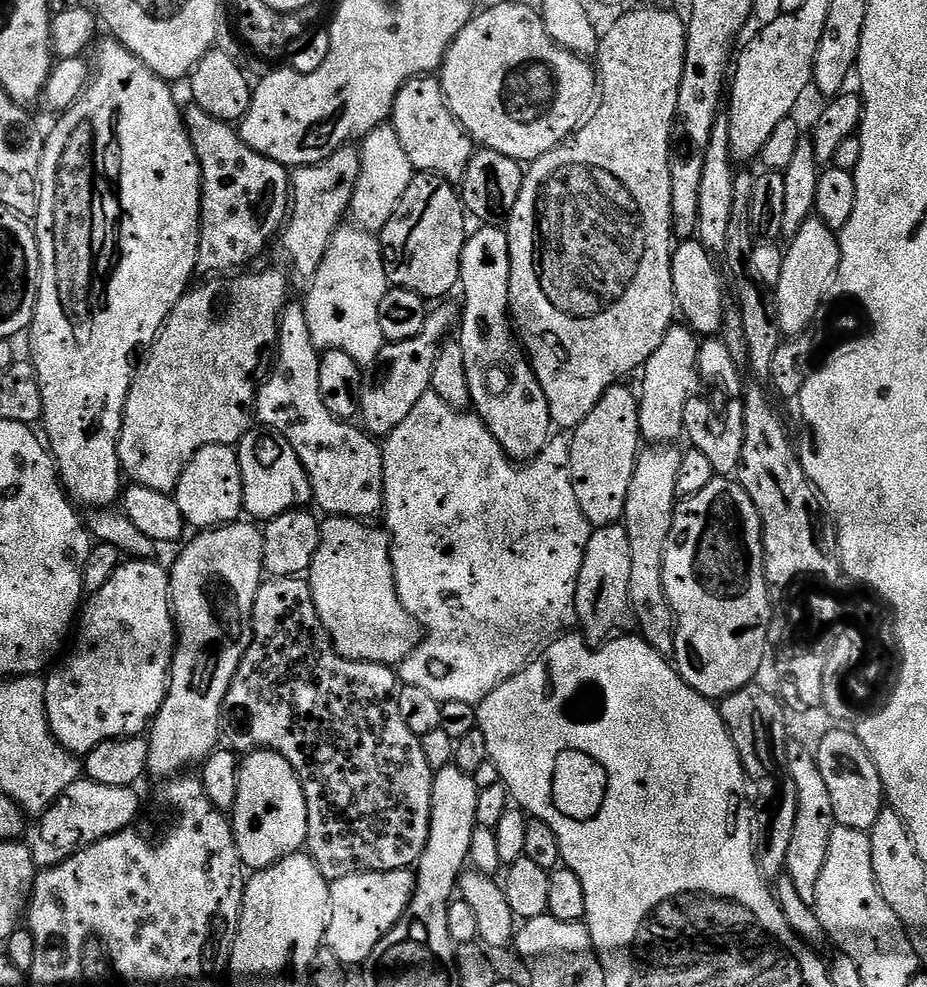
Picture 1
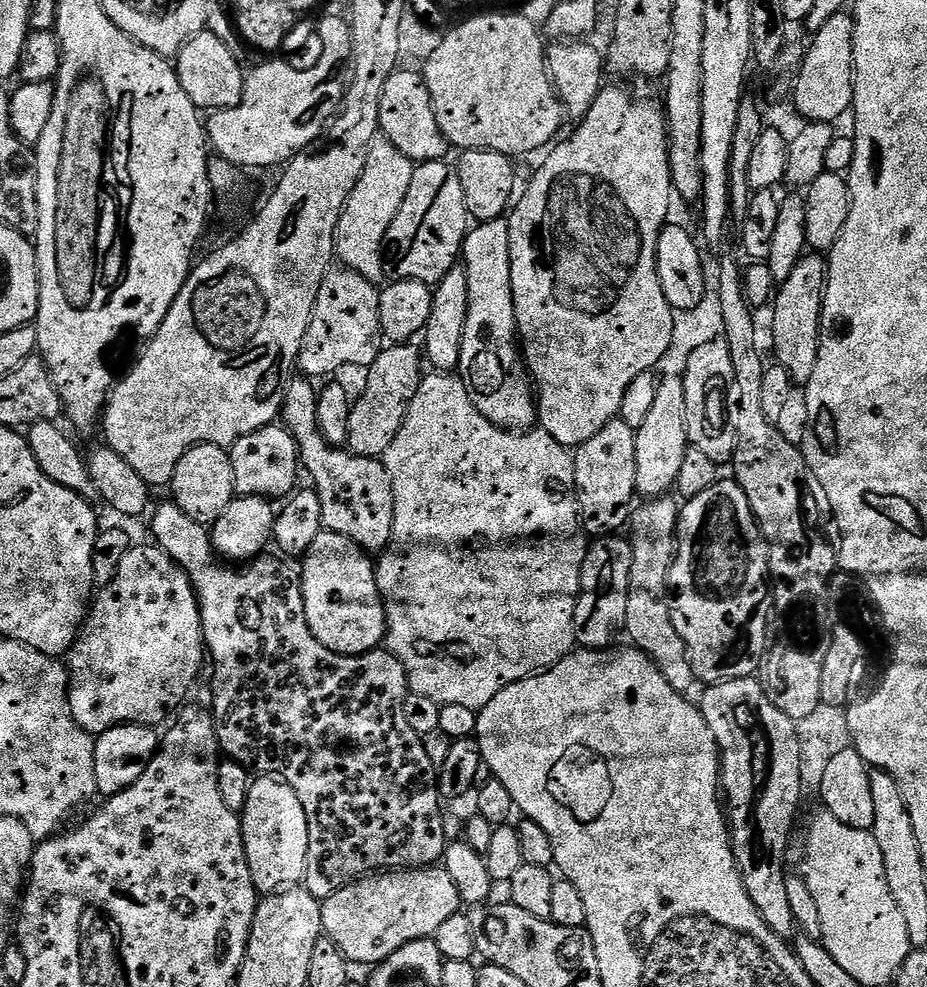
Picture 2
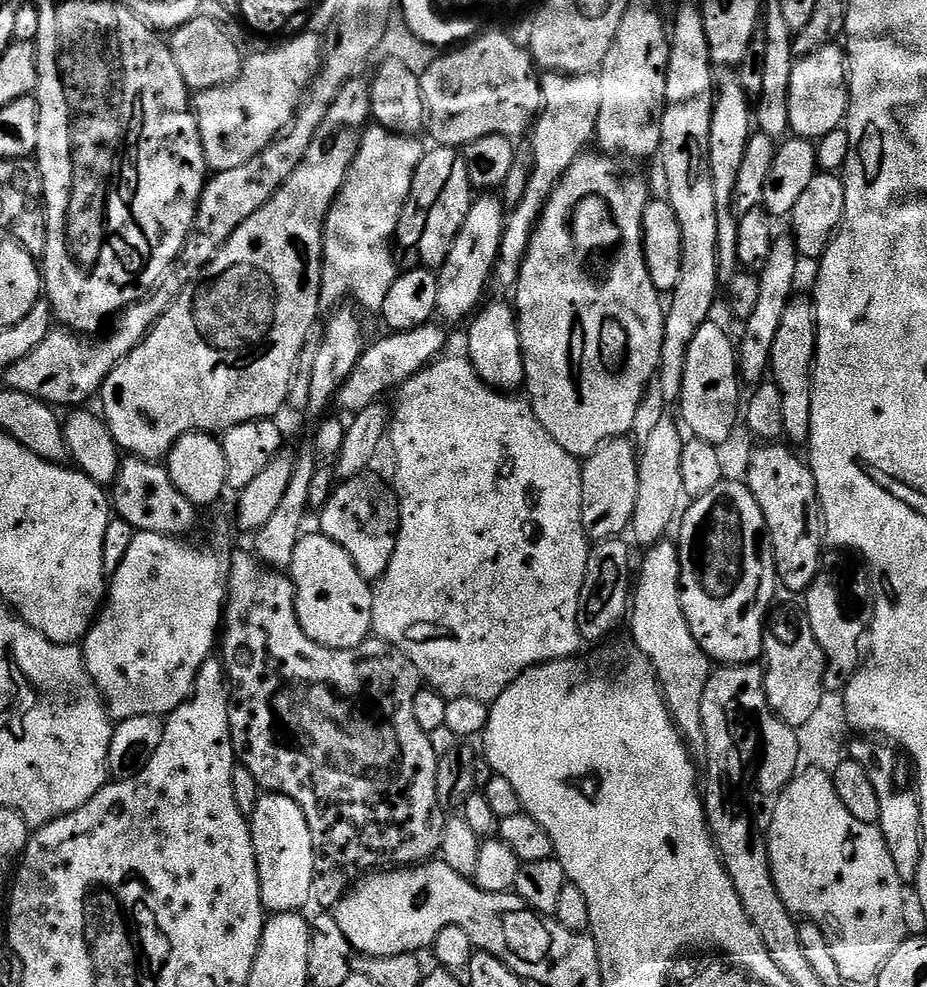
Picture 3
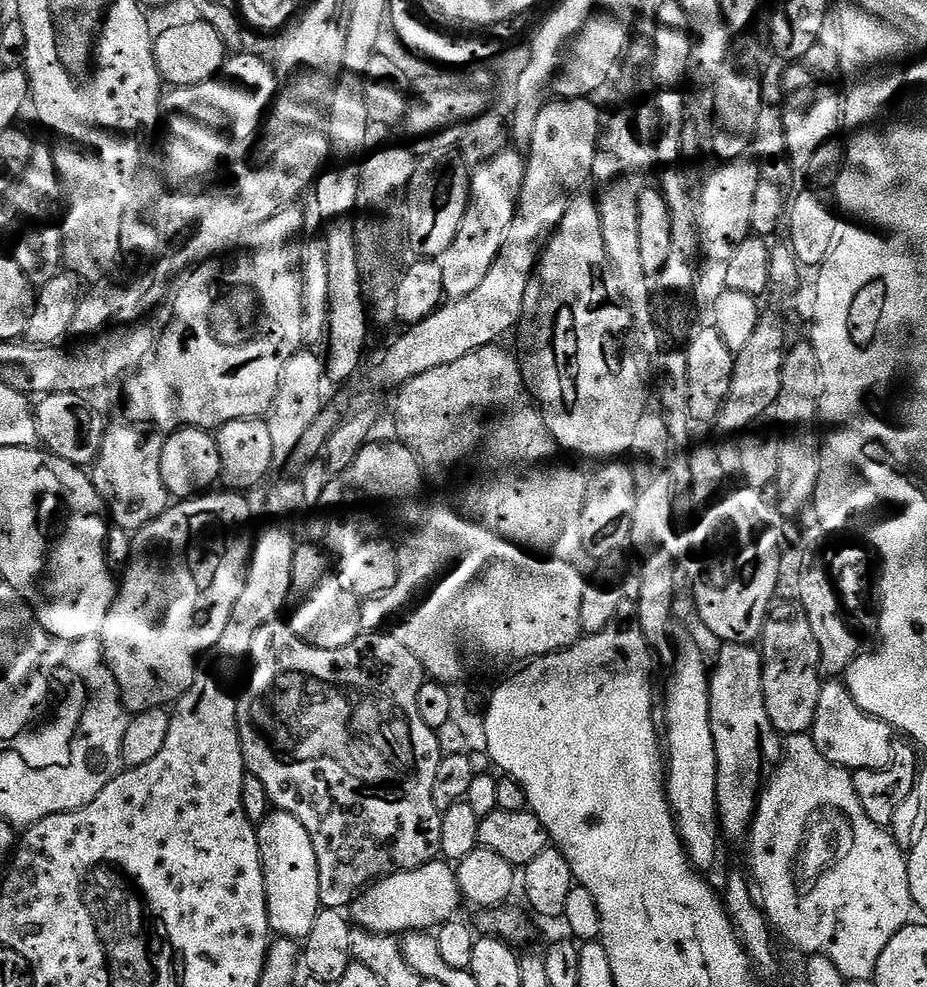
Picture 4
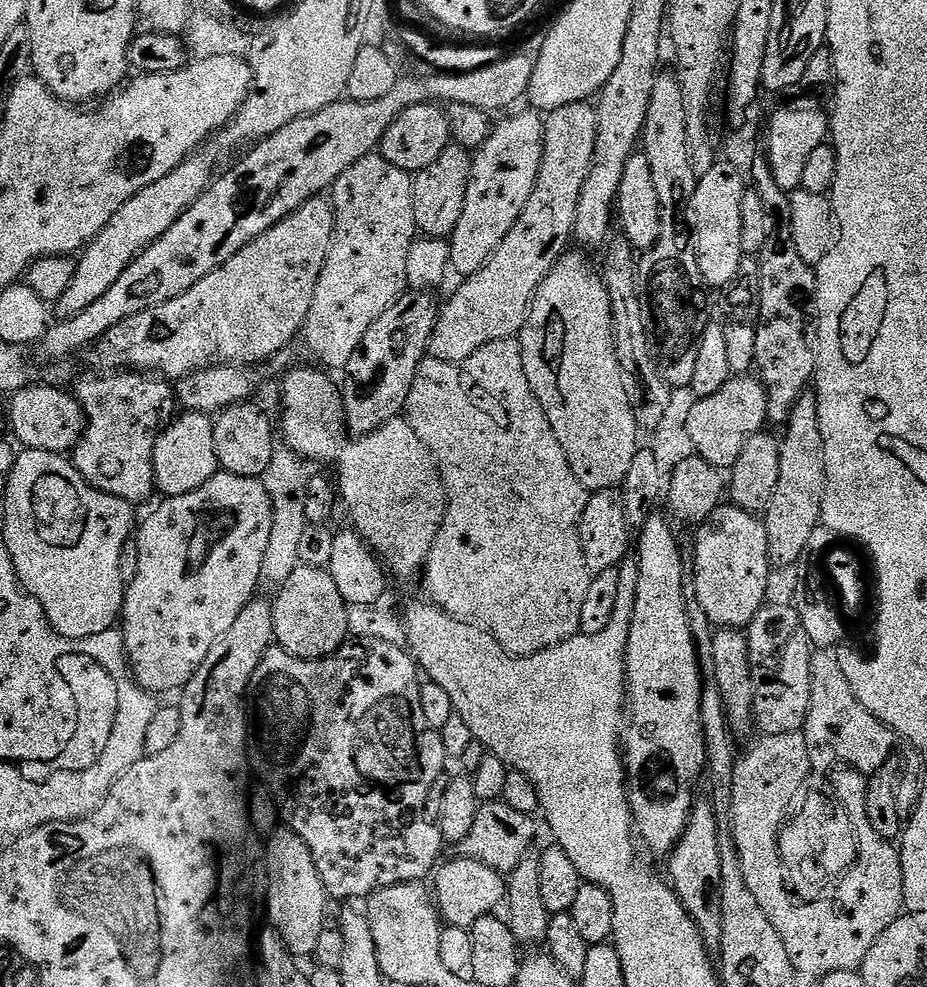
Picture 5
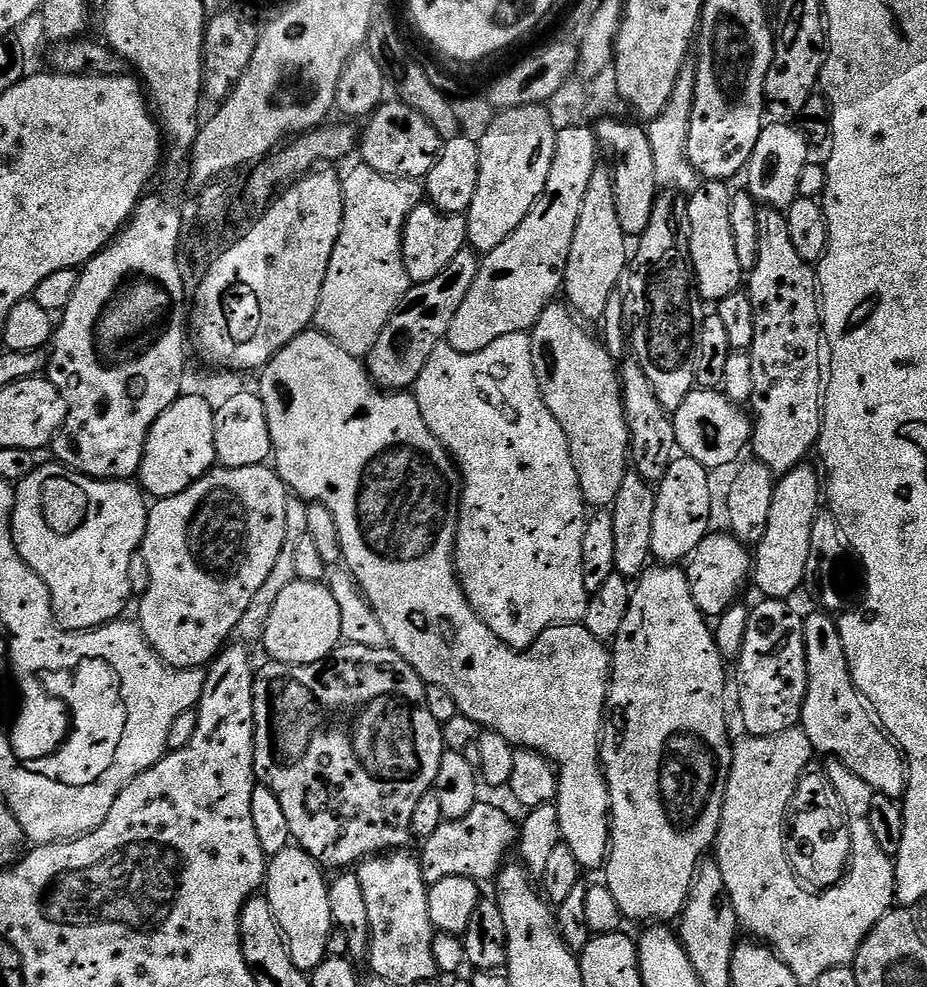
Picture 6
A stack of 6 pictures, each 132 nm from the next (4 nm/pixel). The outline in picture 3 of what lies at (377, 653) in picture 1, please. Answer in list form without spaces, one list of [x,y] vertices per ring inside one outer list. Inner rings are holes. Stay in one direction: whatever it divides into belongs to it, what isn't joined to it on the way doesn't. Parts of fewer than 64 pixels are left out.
[[[323,534],[316,536],[301,535],[298,546],[294,546],[294,558],[290,575],[296,585],[296,613],[302,630],[314,642],[327,648],[359,648],[372,632],[372,611],[374,610],[373,585],[362,574],[358,574],[358,566],[354,566],[354,558]]]

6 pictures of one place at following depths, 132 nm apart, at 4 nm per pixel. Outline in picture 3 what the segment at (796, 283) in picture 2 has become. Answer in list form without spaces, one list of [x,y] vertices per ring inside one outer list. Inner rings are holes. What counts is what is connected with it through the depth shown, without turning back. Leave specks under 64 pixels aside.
[[[794,298],[782,314],[782,326],[778,326],[778,338],[774,340],[771,383],[778,386],[782,394],[782,422],[784,436],[792,439],[793,445],[807,445],[810,434],[810,394],[816,367],[816,309],[813,301]]]

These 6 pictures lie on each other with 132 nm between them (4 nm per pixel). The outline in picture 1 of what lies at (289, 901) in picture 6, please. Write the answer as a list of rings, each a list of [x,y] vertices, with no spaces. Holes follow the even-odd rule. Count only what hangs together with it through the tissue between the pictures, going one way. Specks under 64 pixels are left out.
[[[257,750],[241,759],[238,798],[230,809],[230,819],[236,849],[245,869],[268,868],[305,847],[308,838],[306,798],[296,771],[282,754]]]

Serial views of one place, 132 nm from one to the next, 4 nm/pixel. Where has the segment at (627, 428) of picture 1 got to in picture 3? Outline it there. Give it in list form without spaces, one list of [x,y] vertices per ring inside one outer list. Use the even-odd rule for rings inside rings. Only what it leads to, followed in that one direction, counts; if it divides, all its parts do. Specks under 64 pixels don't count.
[[[628,438],[608,441],[583,461],[580,521],[584,523],[584,534],[589,541],[614,540],[631,529],[634,506],[638,502],[639,465],[637,445]]]

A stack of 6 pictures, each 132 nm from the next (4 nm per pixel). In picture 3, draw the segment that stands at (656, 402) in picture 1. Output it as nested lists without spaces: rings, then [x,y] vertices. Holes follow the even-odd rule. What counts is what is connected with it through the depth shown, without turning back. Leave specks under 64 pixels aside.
[[[665,418],[659,422],[638,452],[638,502],[634,506],[630,536],[643,546],[659,544],[669,535],[668,527],[677,523],[681,511],[680,500],[685,499],[682,486],[682,446],[685,437],[680,436],[681,425],[673,420]]]

